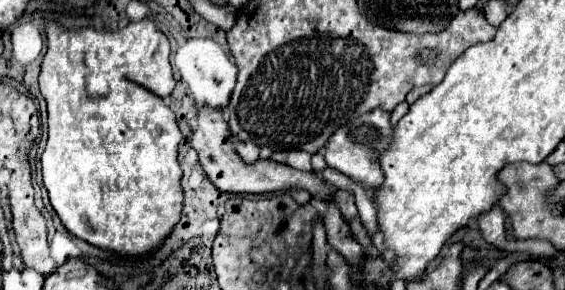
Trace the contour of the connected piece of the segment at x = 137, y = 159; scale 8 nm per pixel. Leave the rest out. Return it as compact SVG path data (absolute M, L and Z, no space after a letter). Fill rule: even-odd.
M151 19L129 23L119 31L65 31L63 27L49 23L47 37L49 51L41 65L39 85L49 113L49 139L41 157L41 165L43 183L51 205L65 229L75 237L95 247L113 251L121 257L141 259L163 245L173 227L179 223L183 207L181 169L177 163L181 131L177 127L175 113L161 99L171 95L175 87L169 65L169 41ZM101 207L123 211L117 215L107 215L107 211L101 211Z

